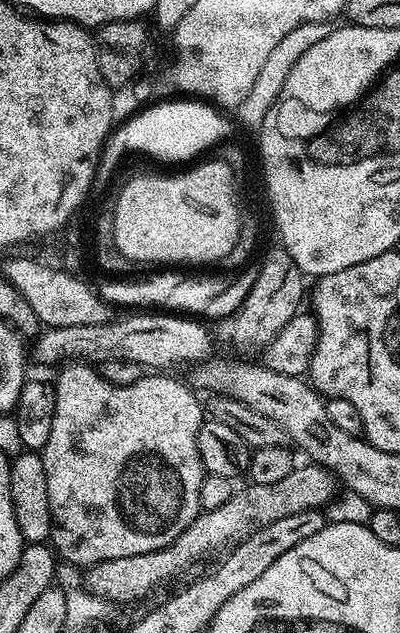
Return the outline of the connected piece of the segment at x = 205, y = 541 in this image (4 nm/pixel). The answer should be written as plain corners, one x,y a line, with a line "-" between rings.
295,466
289,477
284,477
274,485
248,482
247,487
240,486
235,495
229,497
225,505
221,505
221,509
203,511
187,526
185,533
181,533
181,537
174,539
165,549
157,549
153,553
137,553
133,557
113,557
113,561
101,561
93,567
86,568
87,594
100,599
104,605
133,603
153,590
162,579
177,574
194,559
201,558
209,551
238,540
252,528
264,527
281,517
290,517
292,513
305,513
305,509
318,511
324,508
332,494
331,485
335,485
337,480
332,472
326,471
323,467
306,466

